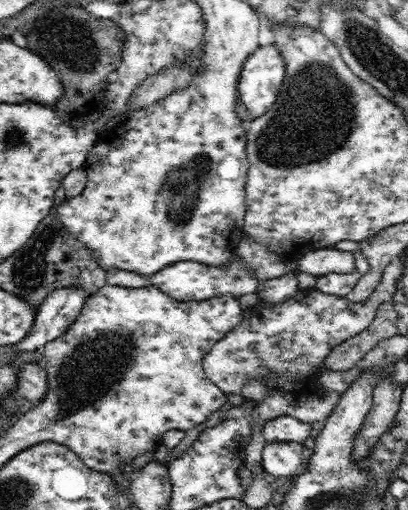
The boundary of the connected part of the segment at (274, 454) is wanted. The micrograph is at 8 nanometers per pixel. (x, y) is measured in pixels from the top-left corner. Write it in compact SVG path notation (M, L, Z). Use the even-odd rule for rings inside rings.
M267 443L262 453L264 472L282 481L293 476L303 461L306 460L303 443Z

